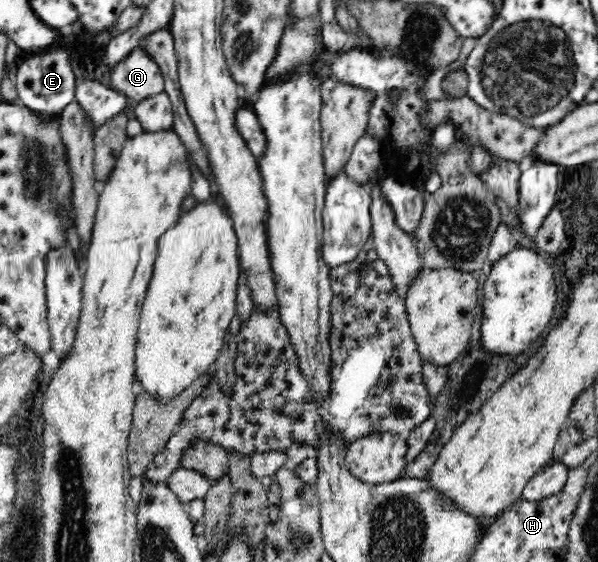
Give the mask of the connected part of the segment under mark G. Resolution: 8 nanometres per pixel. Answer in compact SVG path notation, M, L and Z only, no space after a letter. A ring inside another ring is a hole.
M139 47L120 61L109 77L111 89L126 96L134 107L165 92L165 80L158 64Z

